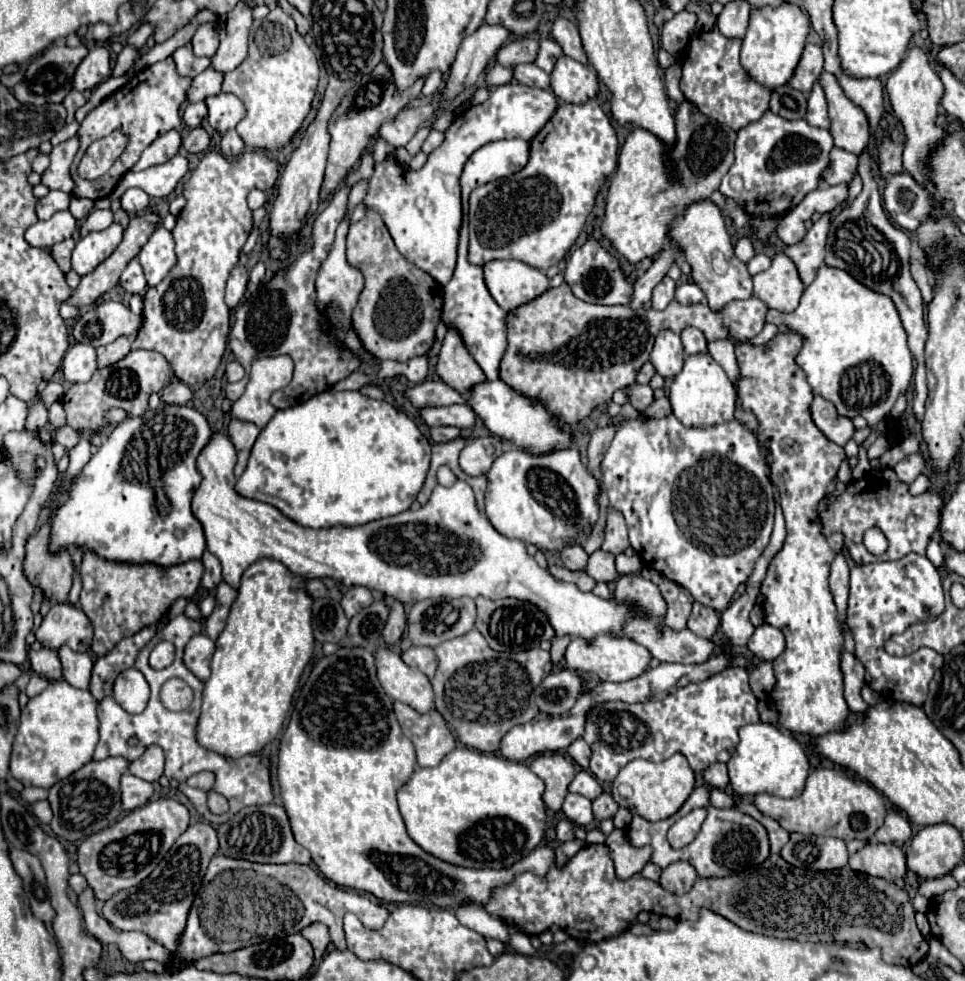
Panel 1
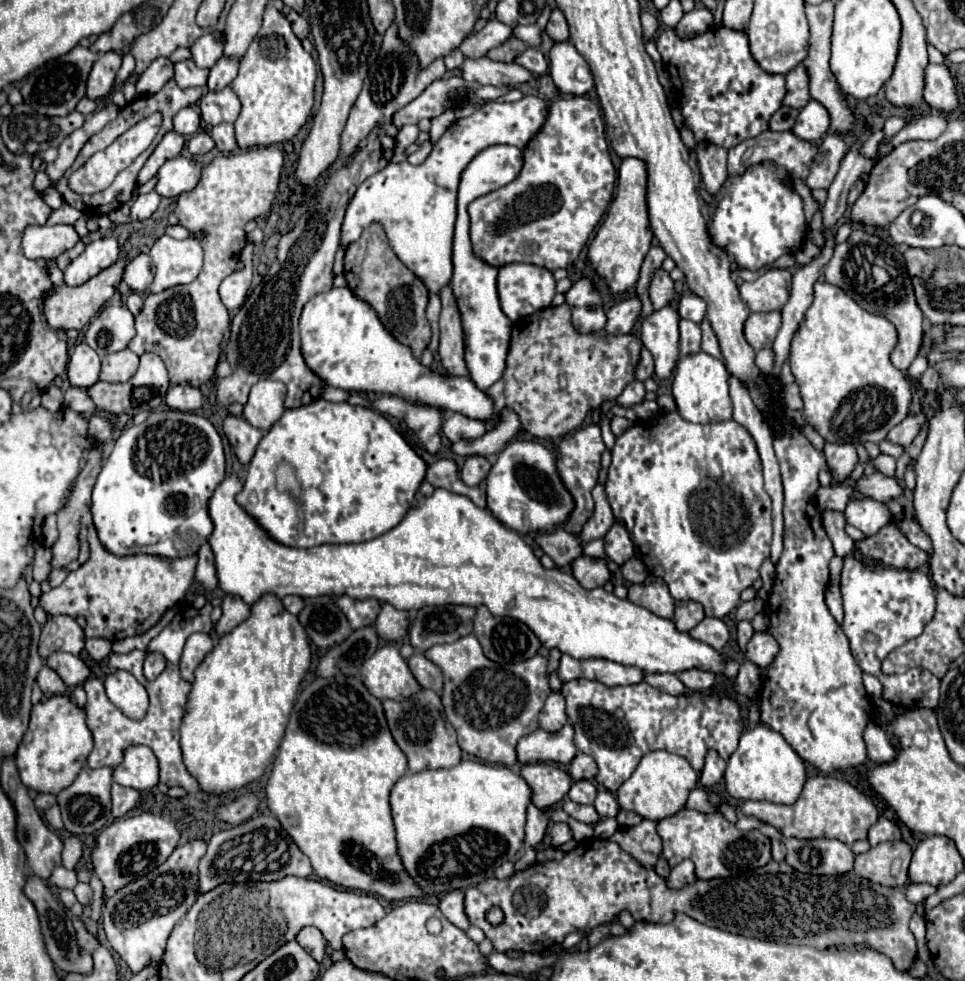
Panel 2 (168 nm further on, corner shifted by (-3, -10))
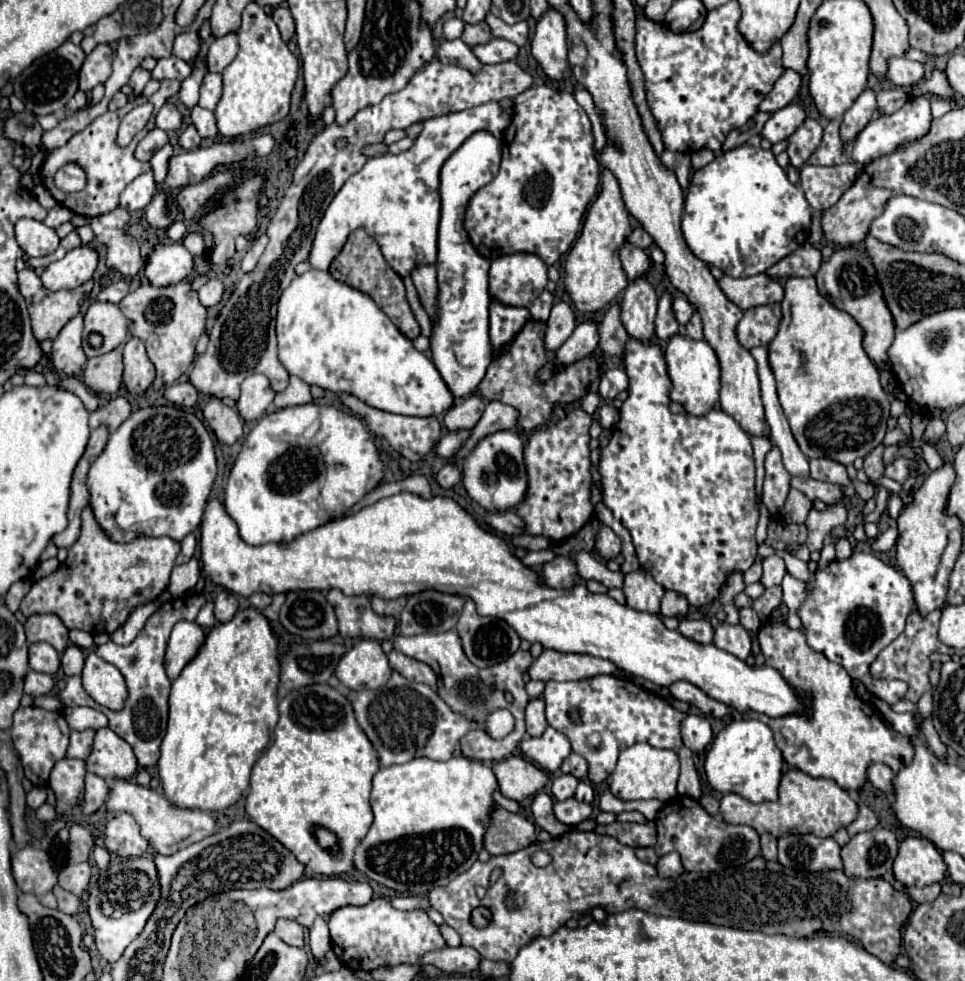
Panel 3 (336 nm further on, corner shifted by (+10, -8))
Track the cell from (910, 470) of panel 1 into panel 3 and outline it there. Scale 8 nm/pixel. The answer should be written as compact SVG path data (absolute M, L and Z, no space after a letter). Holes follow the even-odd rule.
M791 478L791 488L797 488L799 492L807 494L811 500L821 500L821 502L835 502L841 498L841 488L835 484L819 482L813 478Z

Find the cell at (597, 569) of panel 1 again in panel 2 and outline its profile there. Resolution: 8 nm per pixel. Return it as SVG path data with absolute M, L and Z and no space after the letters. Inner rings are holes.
M580 556L572 562L572 574L574 578L588 590L604 586L610 580L610 572L604 558L592 558L592 556Z

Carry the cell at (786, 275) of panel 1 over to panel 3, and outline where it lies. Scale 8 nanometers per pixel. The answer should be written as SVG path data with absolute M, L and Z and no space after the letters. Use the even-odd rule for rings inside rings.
M757 274L751 278L721 276L719 288L741 310L775 304L775 302L783 300L781 284L773 278L769 278L767 274Z

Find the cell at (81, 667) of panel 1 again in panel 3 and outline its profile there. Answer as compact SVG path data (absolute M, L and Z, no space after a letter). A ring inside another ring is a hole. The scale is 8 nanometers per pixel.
M47 642L29 644L29 668L45 674L55 674L61 668L61 656Z

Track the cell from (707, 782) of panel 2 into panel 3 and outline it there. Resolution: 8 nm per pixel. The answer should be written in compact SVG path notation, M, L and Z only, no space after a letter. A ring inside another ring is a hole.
M689 714L681 722L681 738L687 748L691 748L695 754L703 752L705 746L711 742L711 726L703 716Z

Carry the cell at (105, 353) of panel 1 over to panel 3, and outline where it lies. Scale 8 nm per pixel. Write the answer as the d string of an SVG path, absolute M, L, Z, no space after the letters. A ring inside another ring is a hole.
M115 348L103 356L91 358L83 370L83 382L97 394L111 396L123 386L123 362L121 348Z

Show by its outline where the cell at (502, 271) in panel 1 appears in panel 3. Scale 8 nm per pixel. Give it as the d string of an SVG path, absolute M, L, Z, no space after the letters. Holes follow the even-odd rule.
M529 252L499 256L491 262L489 292L511 306L531 306L547 286L547 264Z

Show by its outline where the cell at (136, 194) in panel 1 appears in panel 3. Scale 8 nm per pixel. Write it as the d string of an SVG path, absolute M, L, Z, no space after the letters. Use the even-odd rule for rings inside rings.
M151 172L141 174L133 182L129 182L127 188L123 190L121 206L127 208L129 212L143 210L147 206L147 202L153 198L153 194L155 194L155 182L151 178Z

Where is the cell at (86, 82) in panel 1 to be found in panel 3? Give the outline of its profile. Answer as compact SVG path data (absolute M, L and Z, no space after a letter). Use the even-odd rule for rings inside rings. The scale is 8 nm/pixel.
M99 44L83 62L79 72L79 90L91 92L97 84L103 84L111 76L113 50L107 44Z

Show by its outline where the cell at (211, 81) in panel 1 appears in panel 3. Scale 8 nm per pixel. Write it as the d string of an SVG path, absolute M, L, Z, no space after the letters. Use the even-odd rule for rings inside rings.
M229 32L223 38L211 40L209 50L207 50L209 72L221 72L227 64L233 62L237 50L239 50L239 44L237 44L237 34L235 32Z

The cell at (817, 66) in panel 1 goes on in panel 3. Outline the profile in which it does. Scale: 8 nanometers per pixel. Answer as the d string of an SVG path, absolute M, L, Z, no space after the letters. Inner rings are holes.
M785 70L779 76L779 80L775 82L773 90L767 94L767 98L759 104L759 110L773 114L773 112L785 108L797 96L799 86L801 86L801 76L795 70Z

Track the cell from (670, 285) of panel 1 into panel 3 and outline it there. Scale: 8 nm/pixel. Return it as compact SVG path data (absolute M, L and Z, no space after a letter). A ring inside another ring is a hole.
M625 242L621 248L619 248L619 258L621 258L621 264L623 264L623 270L625 274L633 280L637 276L645 276L645 272L649 270L651 266L651 260L649 256L639 250L637 246L631 246L631 242Z

